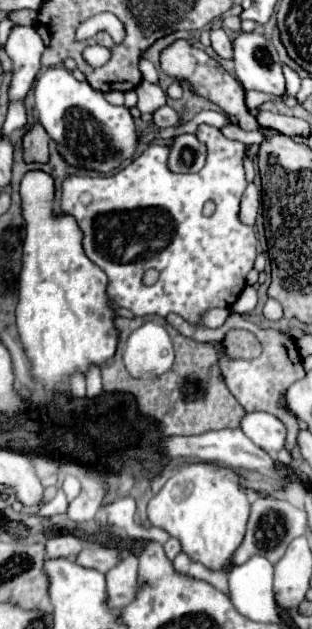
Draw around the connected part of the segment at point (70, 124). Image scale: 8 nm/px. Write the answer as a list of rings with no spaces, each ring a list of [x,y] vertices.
[[[47,68],[35,82],[35,110],[45,132],[57,142],[61,156],[71,164],[97,172],[113,172],[137,150],[137,130],[125,106],[113,106],[89,82],[79,82],[63,68]]]

